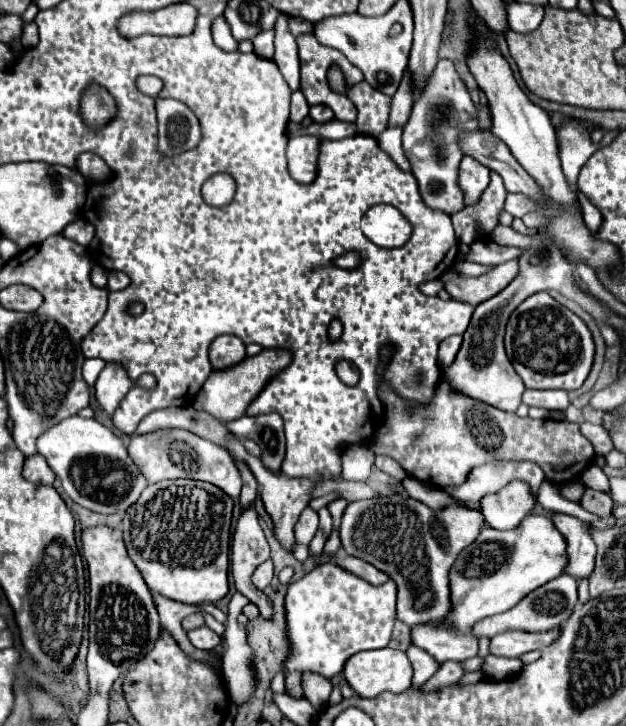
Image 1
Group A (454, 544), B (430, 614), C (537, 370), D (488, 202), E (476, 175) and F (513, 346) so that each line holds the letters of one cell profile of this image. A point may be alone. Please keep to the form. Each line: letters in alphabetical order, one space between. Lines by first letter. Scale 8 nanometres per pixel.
A B
C F
D
E

